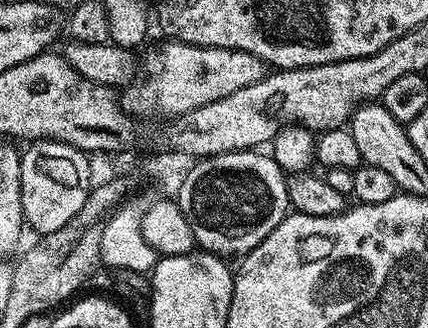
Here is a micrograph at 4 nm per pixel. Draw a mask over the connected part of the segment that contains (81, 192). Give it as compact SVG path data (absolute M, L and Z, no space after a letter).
M36 139L20 154L20 194L24 223L36 235L58 231L66 226L82 208L89 190L94 185L92 169L88 166L89 154L75 149L65 141Z

